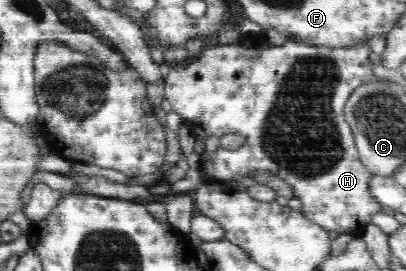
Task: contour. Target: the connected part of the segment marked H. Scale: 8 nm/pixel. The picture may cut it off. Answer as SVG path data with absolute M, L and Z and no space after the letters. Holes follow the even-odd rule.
M287 39L283 44L270 45L265 43L259 45L258 43L237 43L237 44L215 44L211 43L205 46L200 52L200 55L181 68L171 68L168 75L164 76L164 99L165 106L169 110L174 110L183 119L183 123L188 125L191 134L198 140L204 142L204 153L200 155L201 169L206 174L215 178L220 182L231 181L233 183L240 181L242 177L248 176L252 171L265 170L270 171L276 177L280 177L280 180L284 180L284 183L288 184L294 192L293 198L299 199L302 203L302 209L300 213L304 214L308 222L320 226L326 231L334 231L339 235L345 234L360 234L363 235L367 225L372 224L372 216L377 213L381 213L383 207L380 203L370 194L370 180L372 174L366 170L364 164L360 161L358 150L355 146L353 133L350 126L346 123L343 109L350 97L350 94L360 86L364 84L377 82L378 77L374 76L372 72L372 62L370 62L370 46L366 41L364 43L358 43L354 47L322 47L320 45L304 45L299 40ZM224 135L243 135L245 137L245 144L235 150L228 150L220 146L220 137Z

